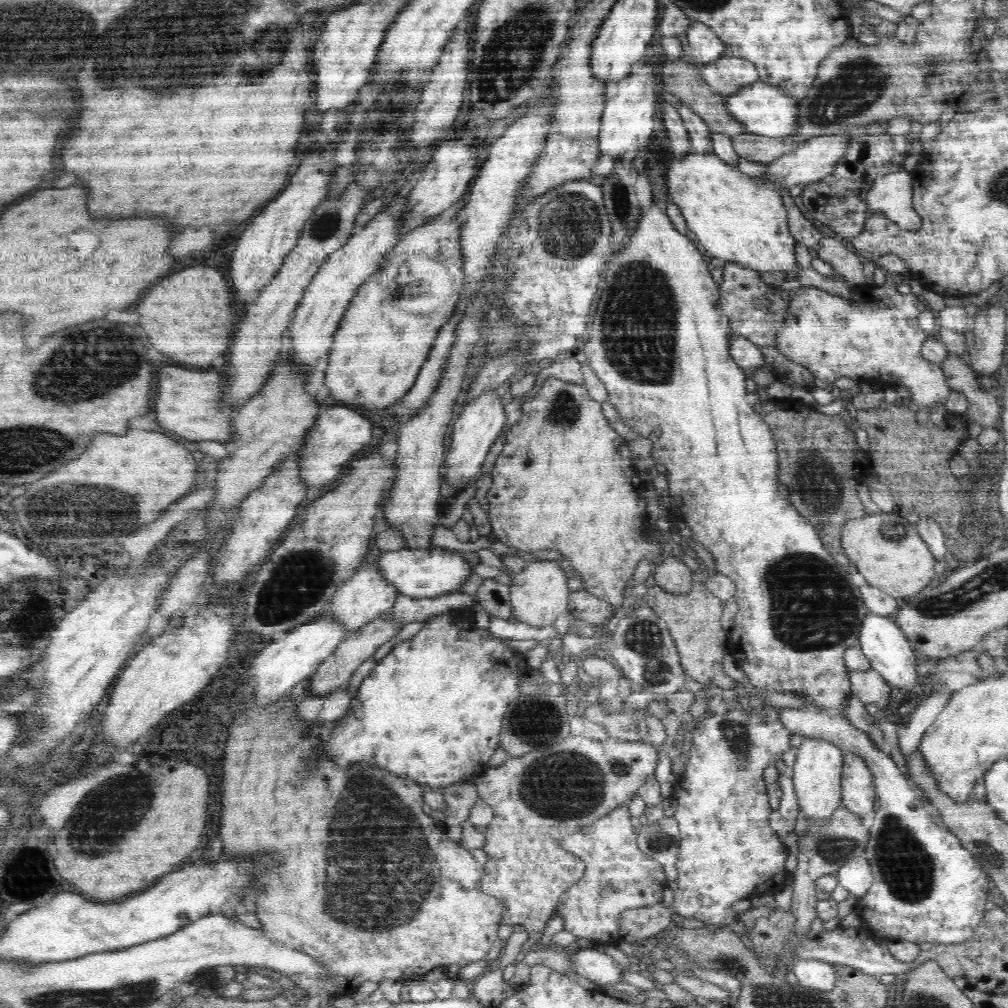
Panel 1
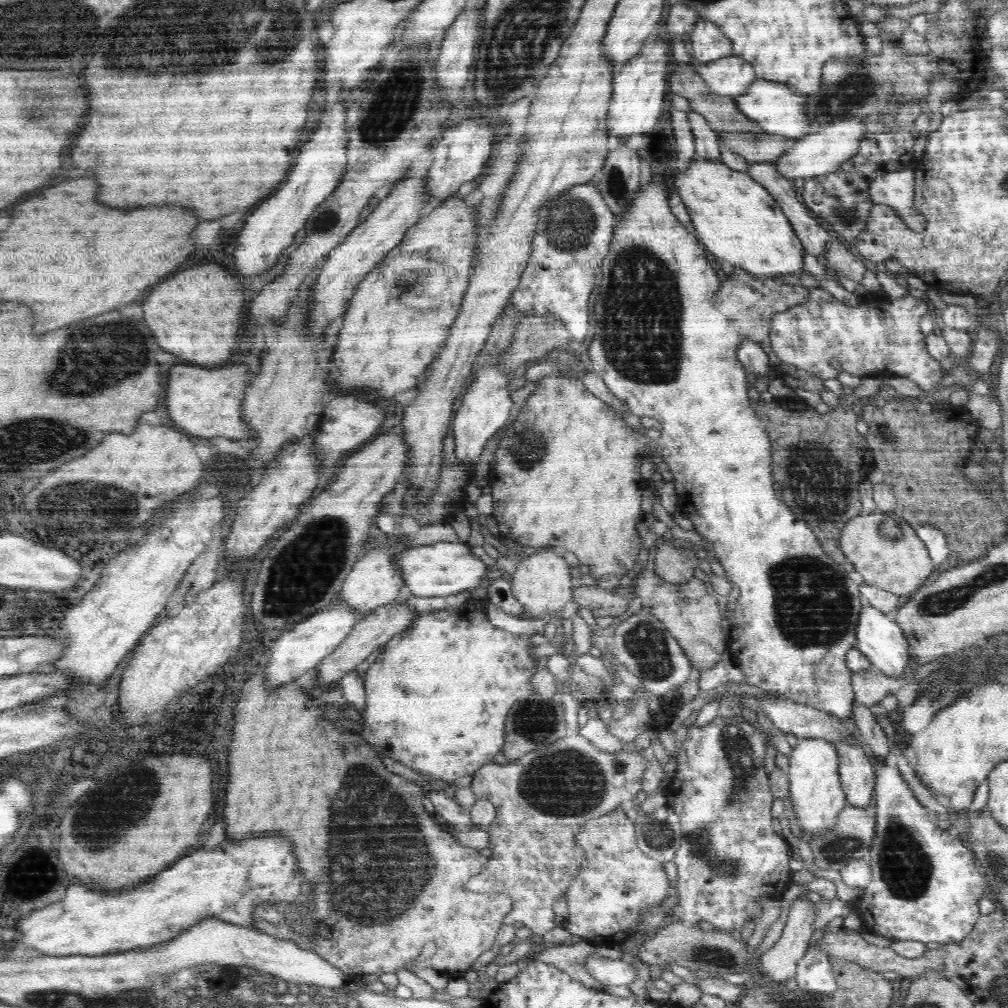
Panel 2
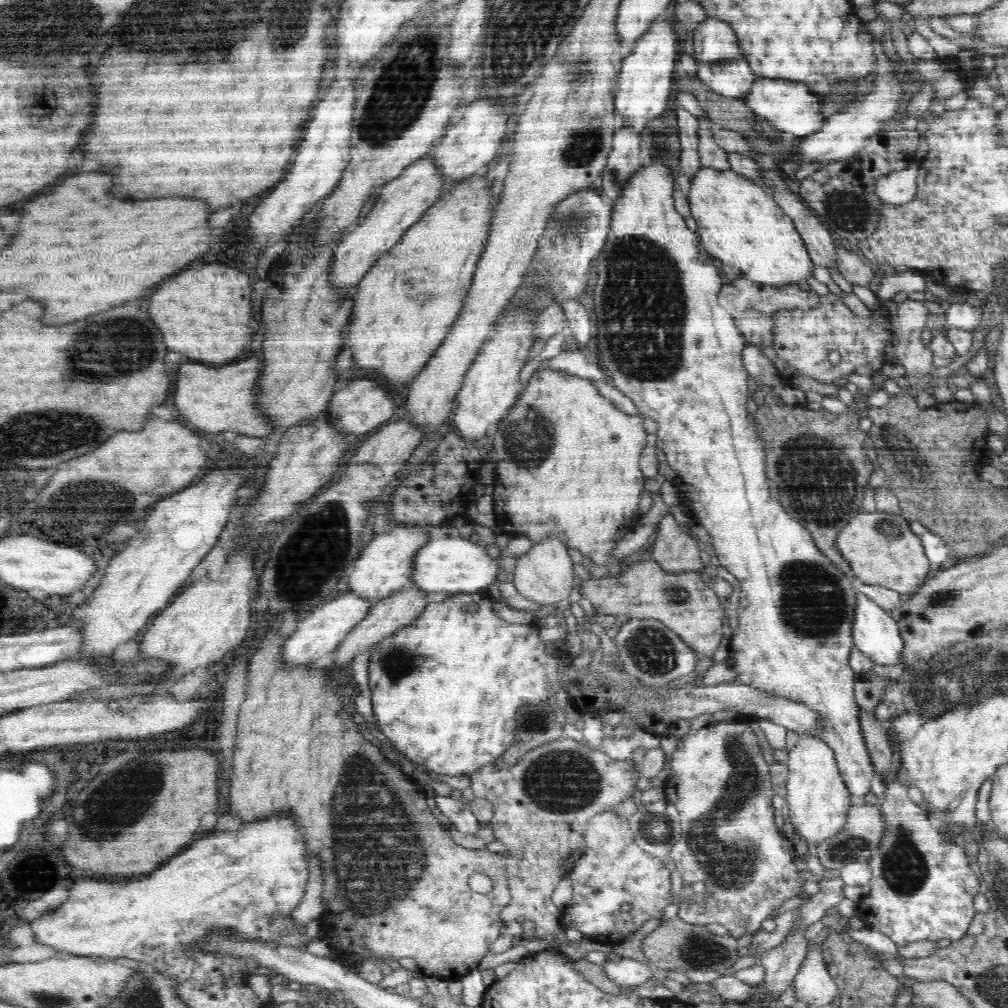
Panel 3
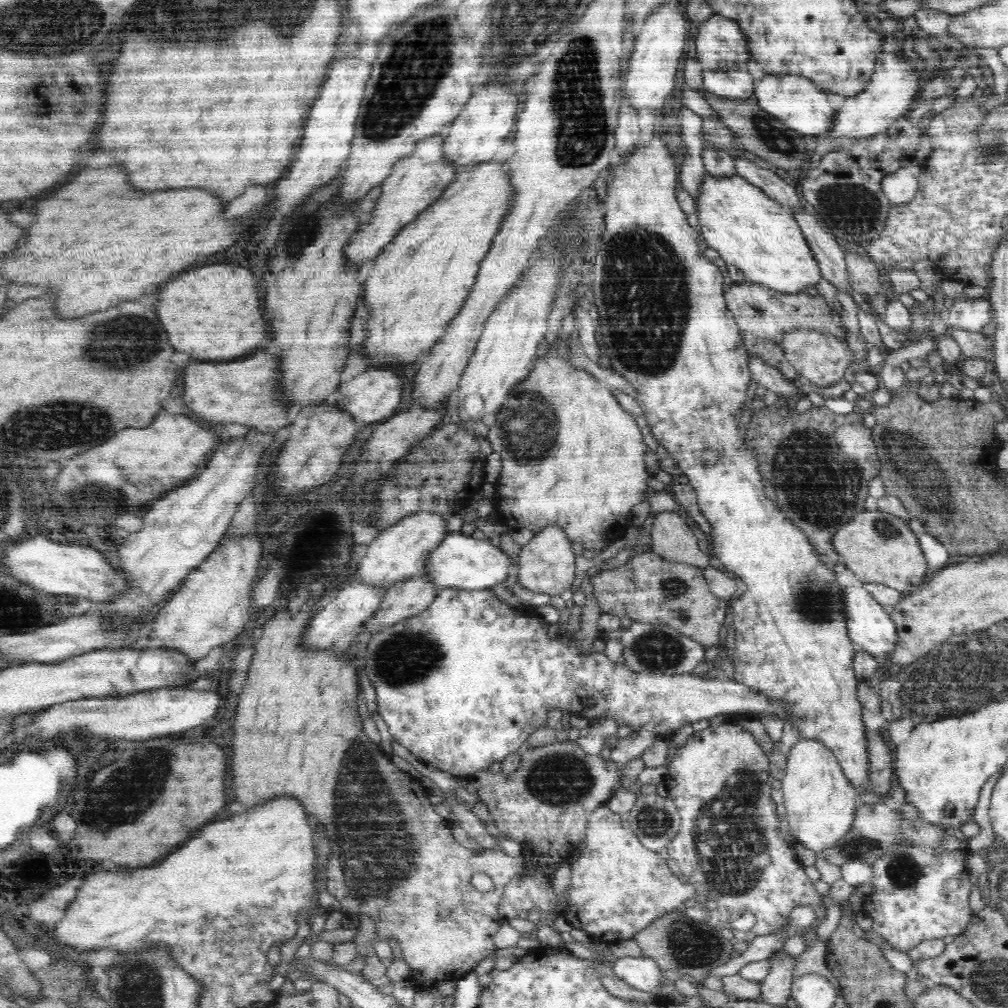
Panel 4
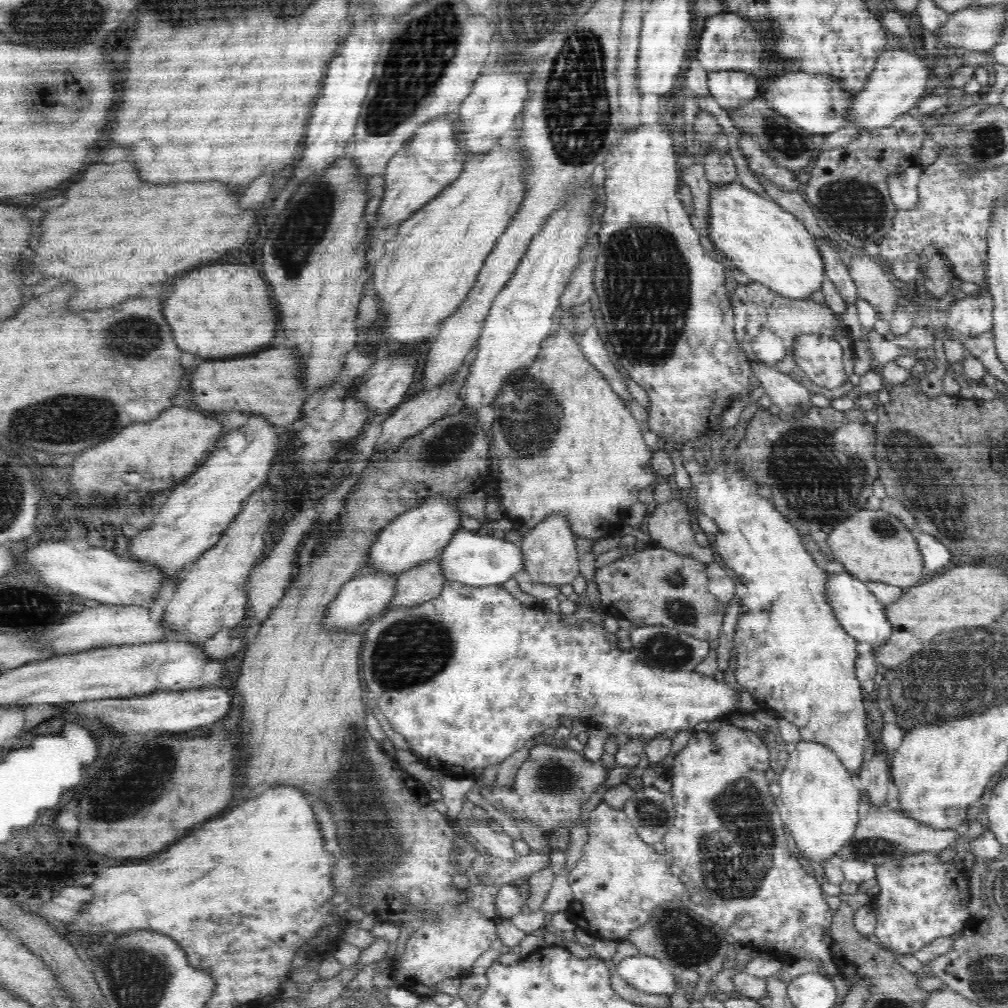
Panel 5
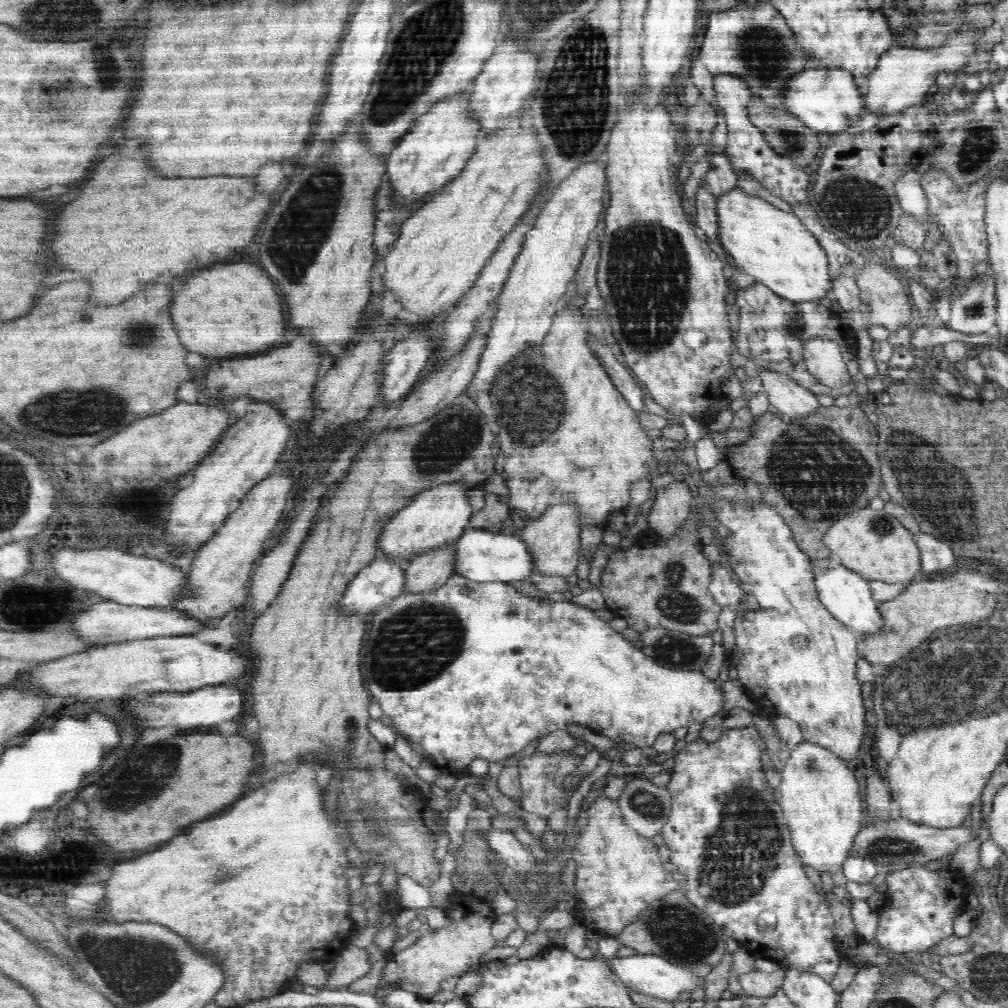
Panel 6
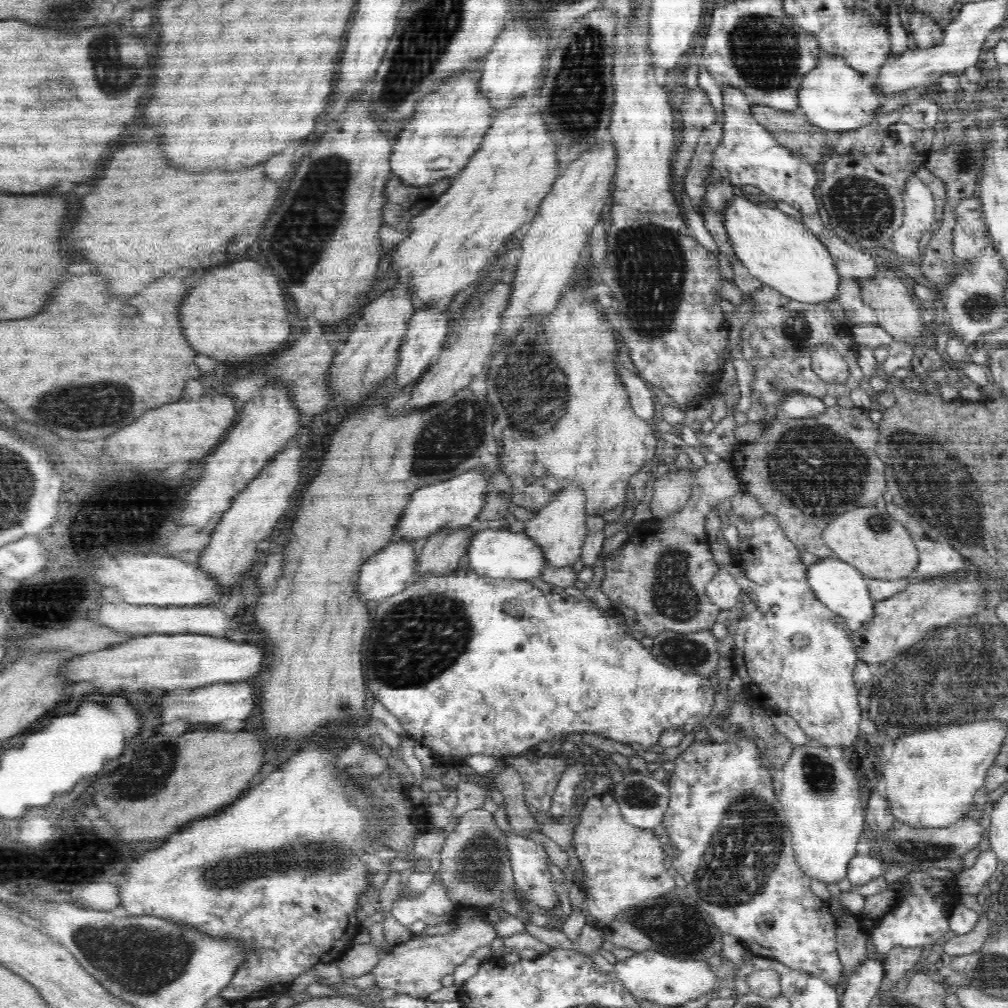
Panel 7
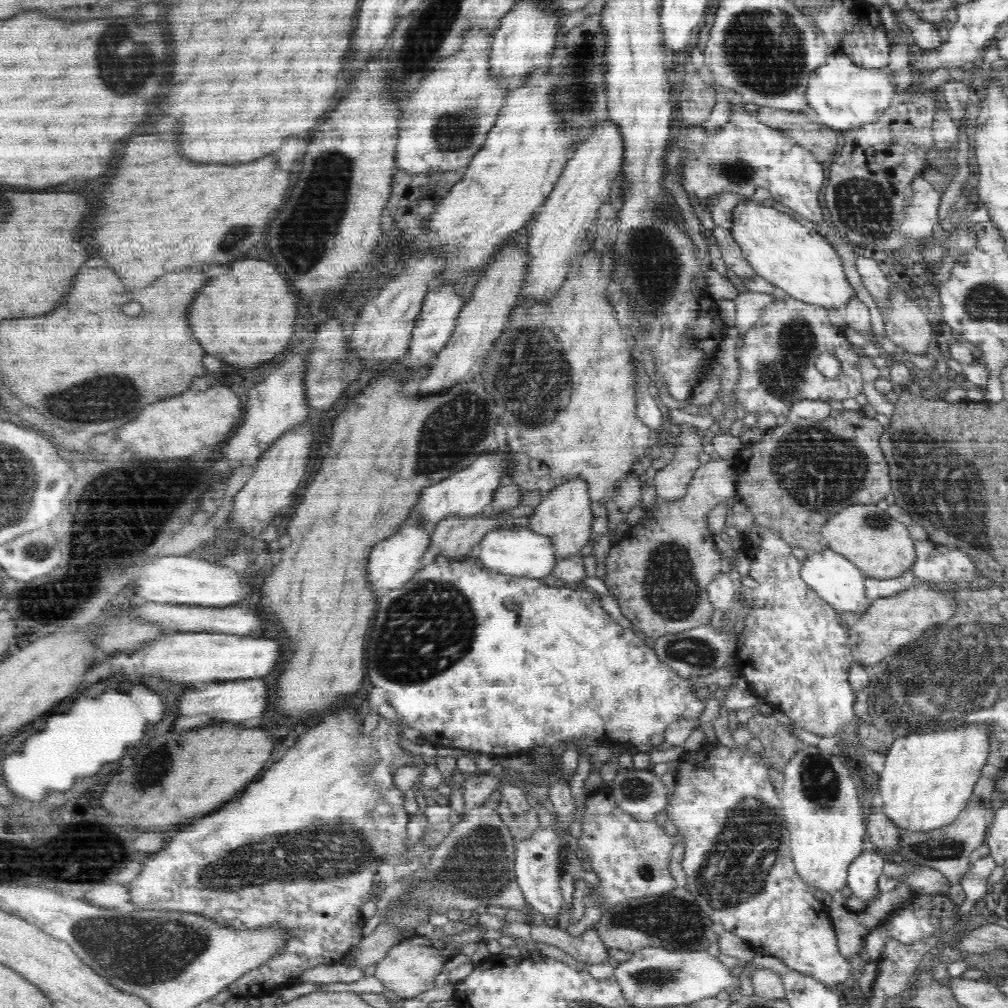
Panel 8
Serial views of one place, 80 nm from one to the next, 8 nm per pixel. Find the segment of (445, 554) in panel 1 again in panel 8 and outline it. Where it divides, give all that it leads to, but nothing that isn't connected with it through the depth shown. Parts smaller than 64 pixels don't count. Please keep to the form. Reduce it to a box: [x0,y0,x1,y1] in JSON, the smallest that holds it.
[475,526,556,578]

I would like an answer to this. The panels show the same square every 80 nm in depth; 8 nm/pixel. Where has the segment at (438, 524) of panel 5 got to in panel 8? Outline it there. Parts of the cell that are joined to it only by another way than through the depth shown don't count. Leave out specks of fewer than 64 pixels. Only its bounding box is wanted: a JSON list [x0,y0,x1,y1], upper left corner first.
[414,452,514,525]

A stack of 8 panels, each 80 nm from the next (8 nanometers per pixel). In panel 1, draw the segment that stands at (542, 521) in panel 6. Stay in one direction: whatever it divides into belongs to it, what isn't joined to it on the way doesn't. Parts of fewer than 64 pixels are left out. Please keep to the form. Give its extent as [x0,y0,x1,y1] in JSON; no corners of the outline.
[510,562,570,628]

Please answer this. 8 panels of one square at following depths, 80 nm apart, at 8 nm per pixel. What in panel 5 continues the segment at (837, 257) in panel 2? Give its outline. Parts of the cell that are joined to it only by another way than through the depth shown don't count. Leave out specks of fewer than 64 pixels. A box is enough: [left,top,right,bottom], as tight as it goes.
[847,253,898,322]

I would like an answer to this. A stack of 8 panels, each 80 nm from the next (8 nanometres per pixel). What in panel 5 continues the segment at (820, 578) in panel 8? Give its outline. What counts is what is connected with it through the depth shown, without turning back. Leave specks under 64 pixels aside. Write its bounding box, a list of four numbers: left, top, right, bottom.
[824,573,888,647]

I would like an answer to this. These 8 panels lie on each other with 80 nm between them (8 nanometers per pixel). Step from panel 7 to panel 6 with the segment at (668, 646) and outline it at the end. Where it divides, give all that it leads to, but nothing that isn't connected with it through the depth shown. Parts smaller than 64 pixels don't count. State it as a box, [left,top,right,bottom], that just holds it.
[640,628,714,671]

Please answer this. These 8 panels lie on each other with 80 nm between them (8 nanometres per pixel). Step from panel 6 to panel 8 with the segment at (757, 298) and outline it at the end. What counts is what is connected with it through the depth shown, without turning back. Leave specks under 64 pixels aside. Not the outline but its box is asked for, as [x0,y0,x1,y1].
[736,293,863,416]

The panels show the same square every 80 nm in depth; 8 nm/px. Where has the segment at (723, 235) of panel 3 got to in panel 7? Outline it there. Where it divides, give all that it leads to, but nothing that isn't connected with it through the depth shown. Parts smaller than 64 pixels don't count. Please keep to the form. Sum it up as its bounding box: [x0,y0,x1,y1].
[723,195,841,304]

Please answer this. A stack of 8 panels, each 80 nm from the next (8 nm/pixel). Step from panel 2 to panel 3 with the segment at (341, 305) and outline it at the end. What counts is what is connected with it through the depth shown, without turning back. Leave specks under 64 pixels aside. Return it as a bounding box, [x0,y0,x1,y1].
[332,158,444,285]

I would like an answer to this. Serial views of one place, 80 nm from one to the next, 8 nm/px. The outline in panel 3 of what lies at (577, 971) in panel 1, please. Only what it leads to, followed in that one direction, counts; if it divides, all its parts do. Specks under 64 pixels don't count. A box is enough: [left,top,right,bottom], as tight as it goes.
[602,957,655,988]

